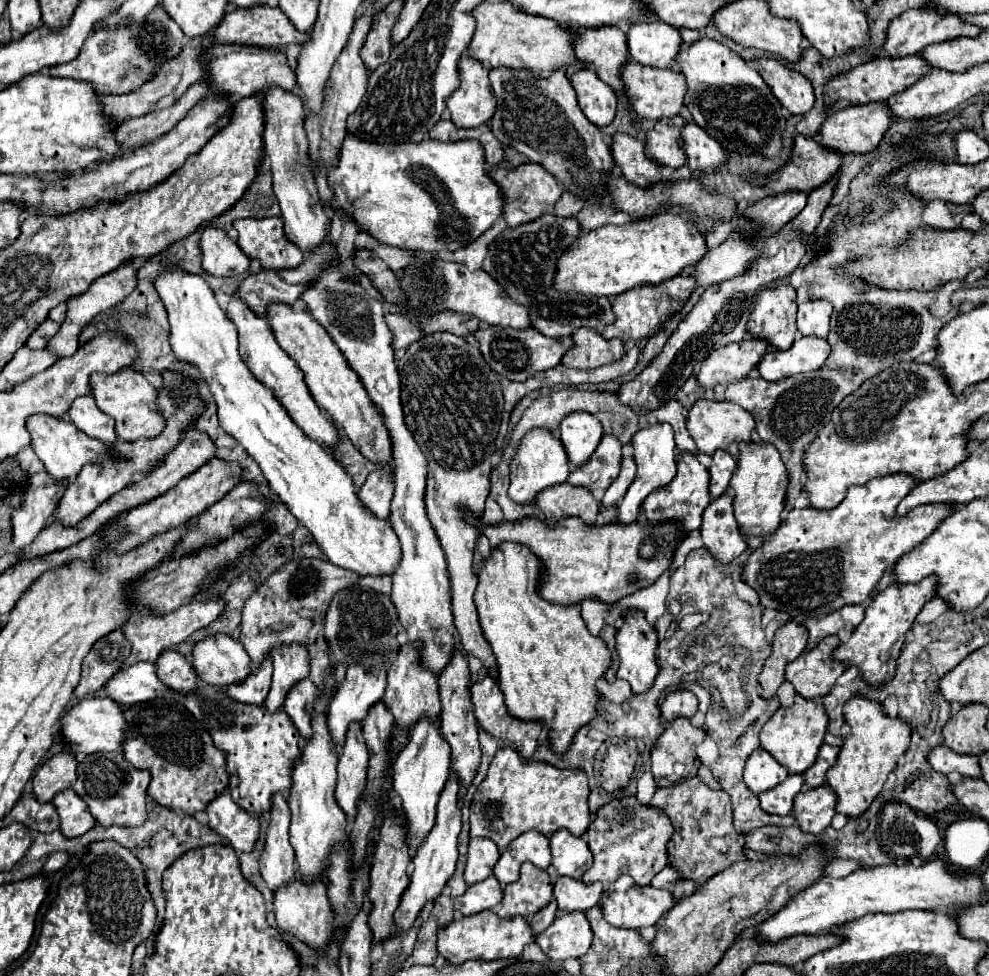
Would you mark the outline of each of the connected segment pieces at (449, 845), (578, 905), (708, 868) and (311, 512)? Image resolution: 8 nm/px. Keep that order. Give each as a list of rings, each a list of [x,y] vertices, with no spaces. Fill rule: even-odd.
[[[451,774],[447,786],[441,792],[439,804],[437,804],[437,822],[435,822],[433,830],[427,834],[427,838],[423,840],[423,844],[419,846],[415,858],[413,858],[413,872],[411,872],[409,886],[403,892],[399,908],[393,914],[393,922],[395,922],[395,930],[397,930],[395,934],[401,934],[401,932],[405,932],[413,926],[413,922],[417,920],[417,916],[425,908],[425,904],[435,902],[439,898],[445,882],[455,872],[457,838],[459,838],[459,832],[461,832],[461,810],[459,810],[457,794],[459,794],[459,782],[457,782],[457,776]]]
[[[559,876],[553,886],[553,896],[559,904],[559,910],[565,912],[575,912],[575,910],[585,912],[587,908],[599,902],[601,892],[603,892],[601,884],[583,884],[581,880],[563,876]]]
[[[695,776],[679,784],[659,788],[651,800],[651,806],[665,810],[667,816],[671,818],[675,832],[667,844],[667,852],[669,852],[669,862],[681,872],[683,878],[699,880],[703,884],[705,880],[725,870],[733,862],[743,860],[741,850],[745,840],[733,828],[731,800],[727,792],[711,790]]]
[[[169,270],[159,274],[159,278],[155,280],[155,288],[169,314],[169,324],[171,324],[169,342],[177,360],[185,364],[193,364],[201,372],[203,382],[211,388],[211,396],[217,404],[217,416],[221,428],[229,436],[233,436],[259,464],[271,490],[281,498],[281,502],[289,508],[289,512],[299,522],[303,522],[303,526],[313,534],[315,542],[325,552],[327,560],[341,568],[353,570],[359,576],[391,576],[395,572],[395,566],[399,566],[399,554],[401,554],[399,538],[395,538],[391,524],[387,520],[375,518],[371,512],[363,508],[363,504],[355,494],[353,480],[345,472],[345,468],[337,464],[337,460],[329,452],[317,446],[317,442],[309,440],[289,418],[287,410],[275,400],[271,390],[263,388],[261,382],[247,370],[237,350],[235,326],[227,318],[227,314],[219,308],[213,290],[207,286],[207,282],[201,276],[193,276],[183,270]]]

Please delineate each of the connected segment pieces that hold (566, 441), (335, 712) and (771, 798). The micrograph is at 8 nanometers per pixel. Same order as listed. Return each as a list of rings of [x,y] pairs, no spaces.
[[[571,412],[559,426],[559,440],[565,446],[569,466],[579,468],[589,462],[597,444],[601,442],[603,430],[593,414]]]
[[[349,666],[347,668],[345,680],[337,688],[335,698],[331,700],[331,704],[327,708],[327,728],[329,728],[331,740],[337,748],[343,746],[349,724],[351,722],[363,722],[363,718],[367,718],[371,706],[383,698],[383,692],[385,692],[385,686],[387,686],[385,676],[387,676],[385,668],[377,668],[373,672],[367,672],[363,666]]]
[[[789,774],[785,782],[759,794],[761,808],[769,814],[779,814],[779,816],[789,814],[793,810],[793,798],[801,790],[801,786],[803,786],[803,776]]]

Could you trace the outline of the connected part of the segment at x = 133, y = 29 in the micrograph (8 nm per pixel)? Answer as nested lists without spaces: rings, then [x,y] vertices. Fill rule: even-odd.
[[[157,6],[141,26],[131,24],[129,28],[113,28],[107,32],[97,32],[89,36],[79,56],[71,62],[51,66],[49,76],[87,80],[93,84],[99,96],[127,94],[127,92],[137,90],[149,80],[151,70],[165,62],[165,54],[171,54],[171,58],[175,58],[179,54],[179,46],[183,38],[185,36],[181,28],[165,14],[161,6]]]

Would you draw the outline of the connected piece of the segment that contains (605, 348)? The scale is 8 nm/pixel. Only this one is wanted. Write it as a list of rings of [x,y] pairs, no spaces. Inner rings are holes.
[[[577,330],[573,336],[573,342],[575,346],[567,350],[567,354],[561,360],[569,368],[579,368],[579,370],[597,368],[613,360],[619,360],[623,354],[621,340],[617,338],[605,340],[593,330]]]

